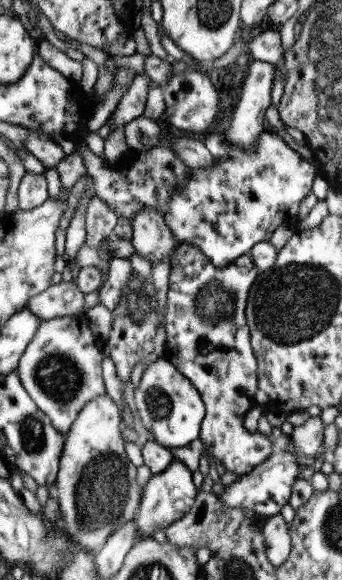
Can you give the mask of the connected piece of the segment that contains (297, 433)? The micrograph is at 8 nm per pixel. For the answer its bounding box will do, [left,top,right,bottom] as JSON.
[288,416,323,460]

